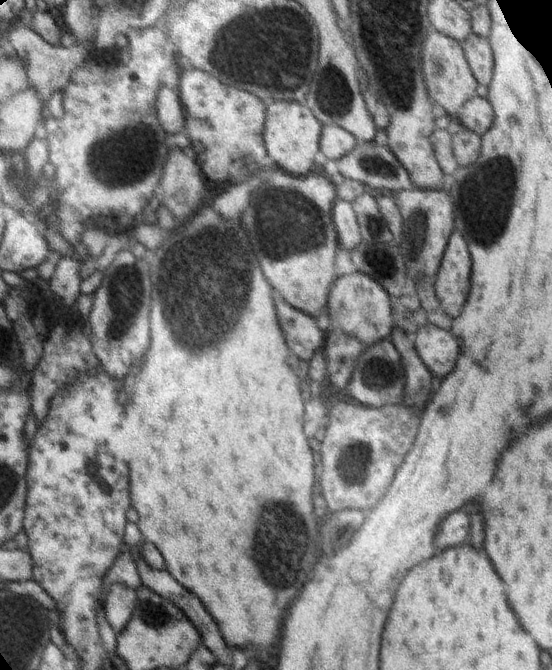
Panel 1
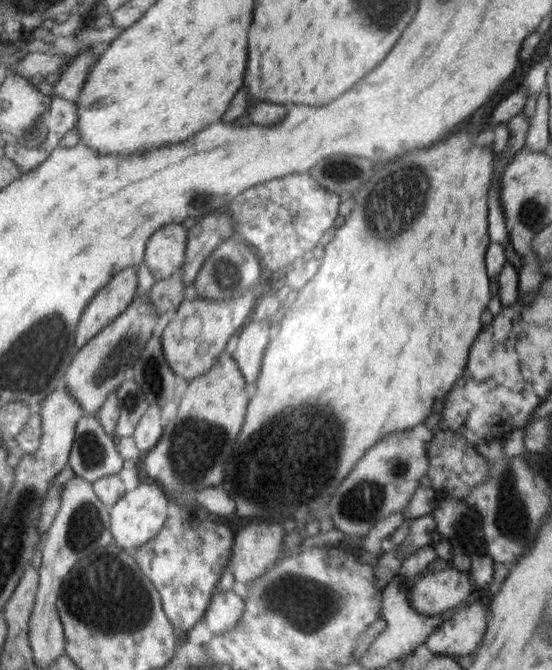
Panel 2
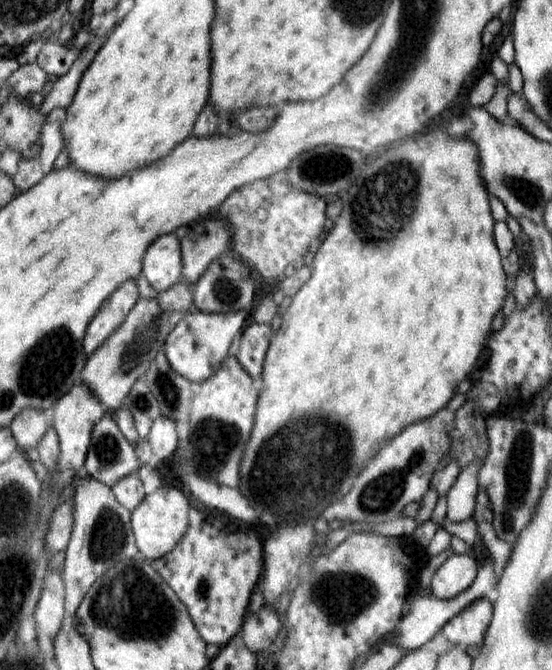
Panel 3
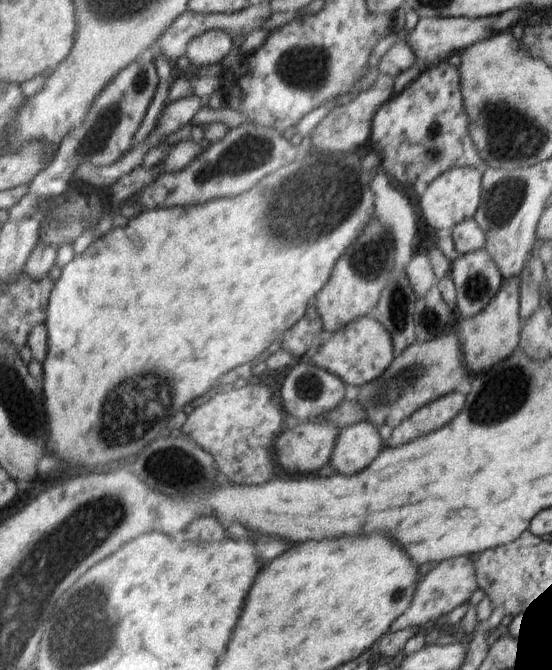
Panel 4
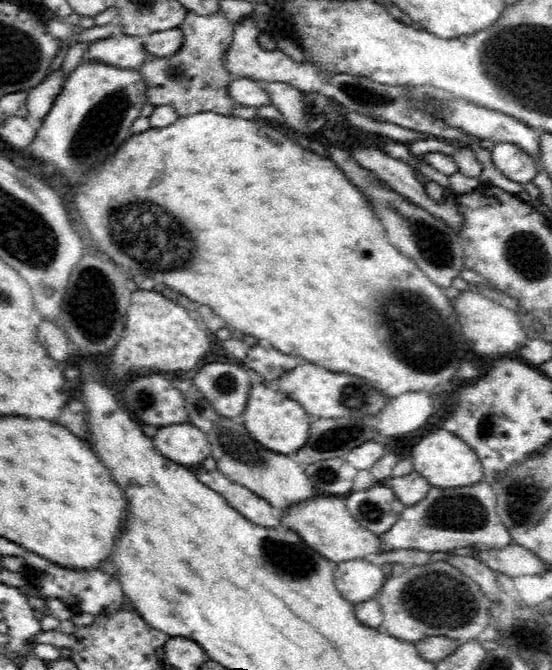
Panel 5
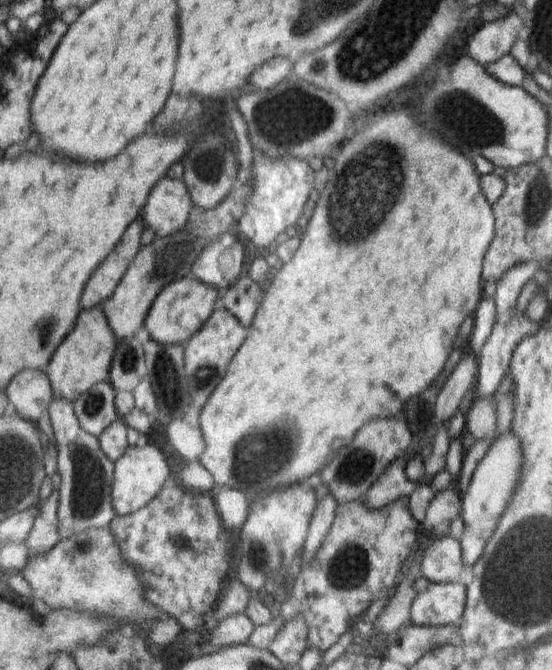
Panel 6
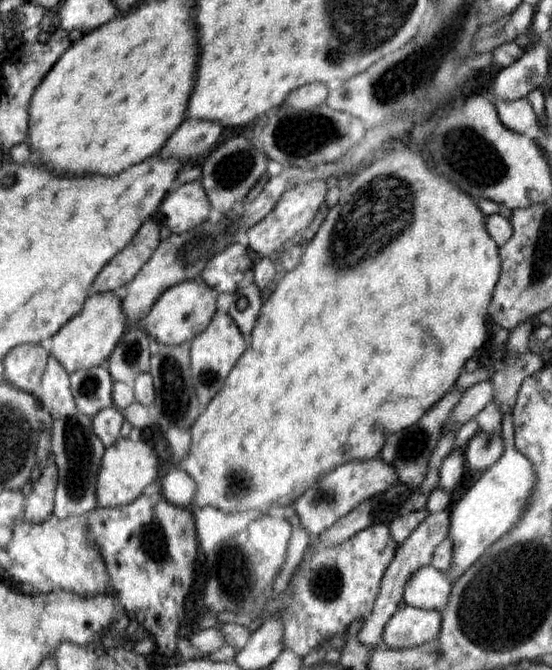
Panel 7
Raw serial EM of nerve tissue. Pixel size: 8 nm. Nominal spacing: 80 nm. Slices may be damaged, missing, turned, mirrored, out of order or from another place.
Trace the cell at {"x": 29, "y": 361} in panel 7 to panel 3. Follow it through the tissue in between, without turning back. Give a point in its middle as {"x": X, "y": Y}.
{"x": 30, "y": 428}

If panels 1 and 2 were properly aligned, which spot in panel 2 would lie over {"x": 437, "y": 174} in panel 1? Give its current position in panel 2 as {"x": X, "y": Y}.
{"x": 46, "y": 410}

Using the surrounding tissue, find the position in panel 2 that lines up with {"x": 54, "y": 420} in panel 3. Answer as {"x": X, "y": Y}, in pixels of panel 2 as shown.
{"x": 43, "y": 417}

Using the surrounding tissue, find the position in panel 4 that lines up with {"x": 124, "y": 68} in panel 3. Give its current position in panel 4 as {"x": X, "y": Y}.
{"x": 319, "y": 644}

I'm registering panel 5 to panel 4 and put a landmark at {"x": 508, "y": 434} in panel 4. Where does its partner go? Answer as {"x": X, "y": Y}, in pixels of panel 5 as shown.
{"x": 257, "y": 584}

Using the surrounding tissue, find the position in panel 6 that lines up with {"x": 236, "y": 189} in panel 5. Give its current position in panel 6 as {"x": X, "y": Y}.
{"x": 413, "y": 267}

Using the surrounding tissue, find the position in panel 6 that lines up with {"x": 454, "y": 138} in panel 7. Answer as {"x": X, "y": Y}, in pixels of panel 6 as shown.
{"x": 439, "y": 102}

